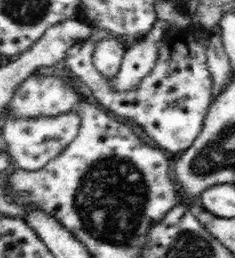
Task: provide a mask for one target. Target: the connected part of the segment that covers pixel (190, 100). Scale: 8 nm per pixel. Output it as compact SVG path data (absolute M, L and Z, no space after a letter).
M190 20L189 25L183 25L183 27L174 27L174 25L170 24L169 27L164 30L163 43L157 47L157 61L153 69L151 69L151 72L143 77L140 85L137 85L135 88L127 89L127 91L117 91L111 88L109 81L103 78L99 74L99 71L95 69L95 66L93 66L93 53L96 51L96 45L106 38L115 38L123 44L123 49L128 50L136 46L139 42L142 42L147 34L150 34L150 29L149 31L145 31L145 33L133 35L133 37L129 37L129 39L118 39L118 37L114 37L108 29L103 29L95 25L89 37L85 40L81 40L67 50L64 63L65 67L71 72L74 80L81 85L82 89L93 94L97 105L105 111L108 111L111 115L119 115L119 117L133 121L133 123L142 127L143 131L149 136L149 139L173 158L179 156L188 147L193 145L199 132L203 129L203 124L208 114L208 107L211 102L212 80L211 75L208 73L207 47L208 41L214 33L212 33L212 30L209 28L203 29L199 24L196 24L194 20Z

